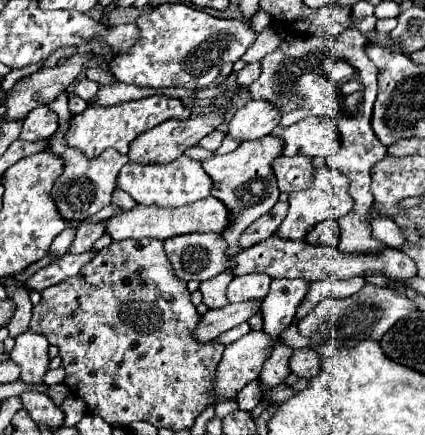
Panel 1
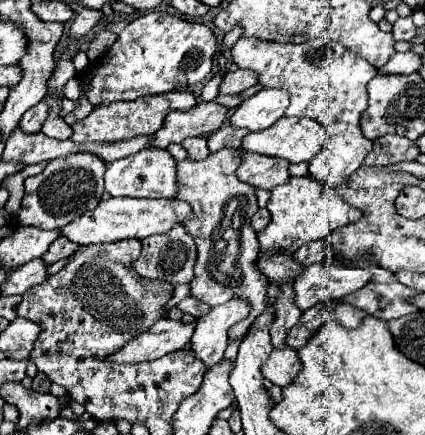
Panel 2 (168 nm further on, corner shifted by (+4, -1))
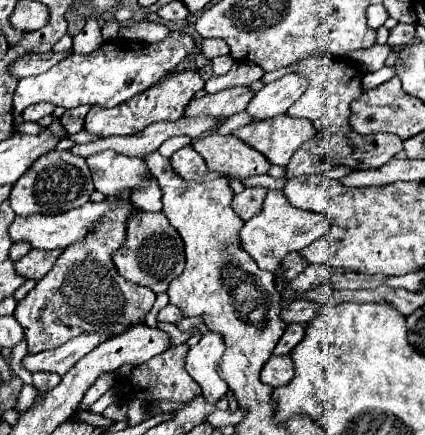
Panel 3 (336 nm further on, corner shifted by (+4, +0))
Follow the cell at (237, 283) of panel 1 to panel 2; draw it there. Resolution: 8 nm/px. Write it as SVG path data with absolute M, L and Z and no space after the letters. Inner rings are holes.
M231 297L231 301L217 305L211 309L211 313L199 317L197 329L191 337L191 349L195 351L195 355L207 367L221 361L227 347L227 331L231 329L231 325L249 317L249 313L249 301L243 301L241 297Z

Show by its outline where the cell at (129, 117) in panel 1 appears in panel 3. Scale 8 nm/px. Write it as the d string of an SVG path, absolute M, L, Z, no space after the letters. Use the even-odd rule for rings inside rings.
M179 70L171 72L171 76L163 76L159 84L153 84L147 88L147 92L141 92L139 96L133 96L131 100L115 106L115 108L99 108L93 106L85 118L85 130L97 136L131 136L135 132L141 132L145 126L161 120L179 120L185 114L187 102L195 96L197 90L205 86L205 80L199 72L191 70Z

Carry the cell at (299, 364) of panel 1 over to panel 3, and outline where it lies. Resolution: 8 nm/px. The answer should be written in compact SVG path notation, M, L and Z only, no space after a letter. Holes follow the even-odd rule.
M271 356L261 370L261 382L273 388L283 386L293 376L293 362L289 356Z

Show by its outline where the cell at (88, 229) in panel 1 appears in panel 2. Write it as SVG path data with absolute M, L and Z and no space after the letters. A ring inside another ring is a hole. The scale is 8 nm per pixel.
M57 237L51 243L51 247L47 249L47 253L43 255L43 259L47 261L47 265L51 265L63 257L71 257L77 249L79 249L79 245L75 245L73 241L67 241L67 237Z

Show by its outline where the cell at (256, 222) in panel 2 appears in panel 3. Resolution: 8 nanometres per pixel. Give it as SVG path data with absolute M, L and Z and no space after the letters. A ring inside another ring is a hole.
M245 188L243 192L235 194L235 198L233 198L235 214L239 214L241 220L249 220L255 214L259 214L267 192L269 192L267 188Z

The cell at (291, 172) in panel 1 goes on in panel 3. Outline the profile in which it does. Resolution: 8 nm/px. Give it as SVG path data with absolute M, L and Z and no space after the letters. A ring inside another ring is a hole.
M209 134L191 144L215 172L223 172L229 178L249 178L255 174L267 174L271 164L257 150L251 150L235 136Z

